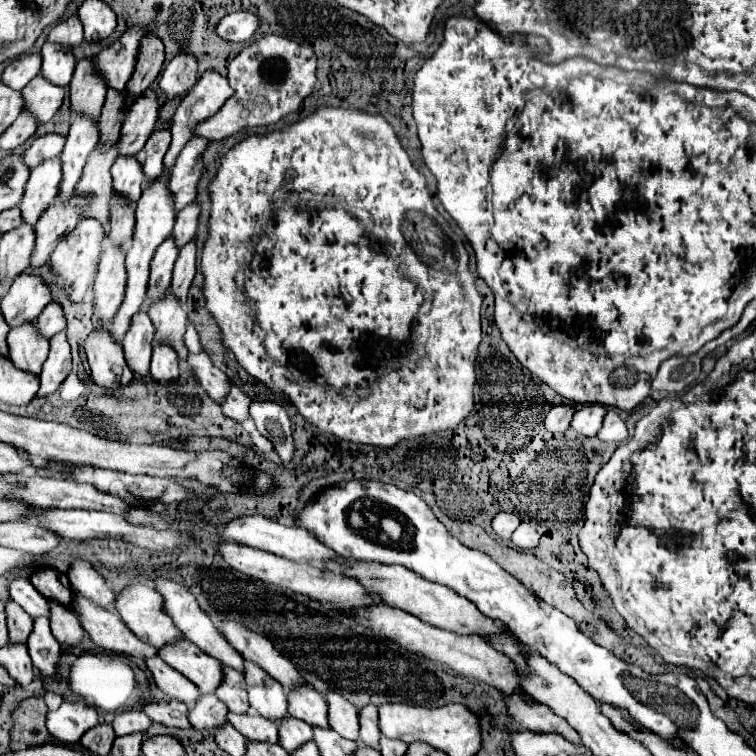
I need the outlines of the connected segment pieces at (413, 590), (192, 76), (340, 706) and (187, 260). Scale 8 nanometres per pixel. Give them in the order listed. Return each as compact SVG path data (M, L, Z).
M349 560L349 562L353 564L353 568L347 568L347 570L341 568L343 576L355 578L365 588L365 592L375 596L377 600L383 600L389 606L397 606L397 608L417 616L419 620L423 620L427 624L433 624L437 628L443 628L443 630L449 630L455 634L489 636L489 634L499 632L497 624L491 618L483 616L473 602L459 596L451 588L445 588L441 584L433 584L433 582L425 580L423 576L409 572L407 568L403 568L399 564L365 564L361 560Z
M181 50L179 56L175 56L161 78L161 88L171 96L181 96L181 92L187 92L197 82L197 58L191 50Z
M329 692L327 704L331 728L347 740L359 740L359 710L351 702L347 702L339 692Z
M193 238L189 244L185 244L185 248L179 250L179 258L177 258L175 268L173 268L171 286L173 286L173 294L181 302L185 302L187 290L195 278L195 270L197 270L195 260L197 260L197 248L195 248L195 238Z

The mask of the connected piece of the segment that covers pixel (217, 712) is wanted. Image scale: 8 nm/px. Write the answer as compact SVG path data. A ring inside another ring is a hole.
M213 694L201 696L197 700L197 706L189 712L189 722L193 724L193 728L201 730L221 728L221 724L227 724L227 708Z

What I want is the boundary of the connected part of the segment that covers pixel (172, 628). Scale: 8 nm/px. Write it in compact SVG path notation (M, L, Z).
M135 584L125 588L115 602L123 622L129 630L143 642L161 648L161 644L173 644L173 640L181 640L181 632L169 614L163 608L161 594L153 586Z

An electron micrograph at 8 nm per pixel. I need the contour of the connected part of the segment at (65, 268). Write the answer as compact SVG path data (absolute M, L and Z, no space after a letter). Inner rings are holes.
M83 218L77 228L73 232L69 232L59 244L57 248L53 250L49 262L51 262L51 268L65 280L65 288L71 296L73 302L81 302L85 298L85 292L87 288L93 284L93 278L95 278L95 272L97 272L97 260L101 256L101 250L103 250L103 242L105 242L107 234L105 234L105 228L99 220L95 218Z

